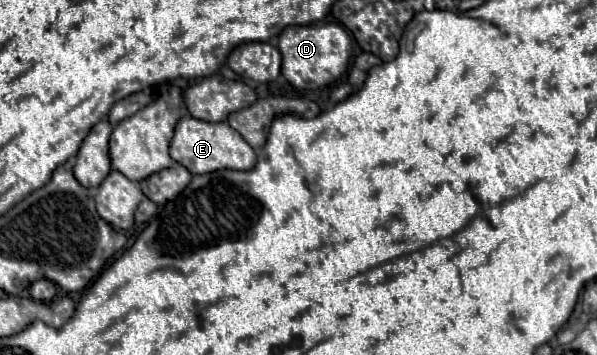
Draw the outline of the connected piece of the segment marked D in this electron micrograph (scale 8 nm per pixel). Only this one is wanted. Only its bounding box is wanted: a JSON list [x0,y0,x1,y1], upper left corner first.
[278,23,352,88]

